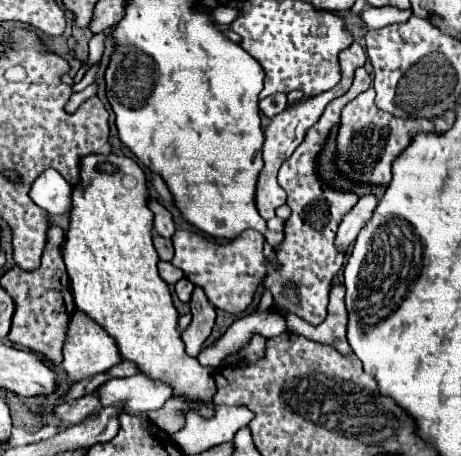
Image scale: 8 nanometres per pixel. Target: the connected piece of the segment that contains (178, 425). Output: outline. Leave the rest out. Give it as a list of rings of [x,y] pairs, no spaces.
[[[174,397],[174,399],[168,399],[166,405],[156,413],[156,411],[148,411],[146,414],[150,421],[156,421],[156,425],[166,431],[168,435],[172,435],[174,431],[182,429],[182,423],[184,423],[184,415],[182,415],[182,409],[184,409],[184,403],[182,399]]]

